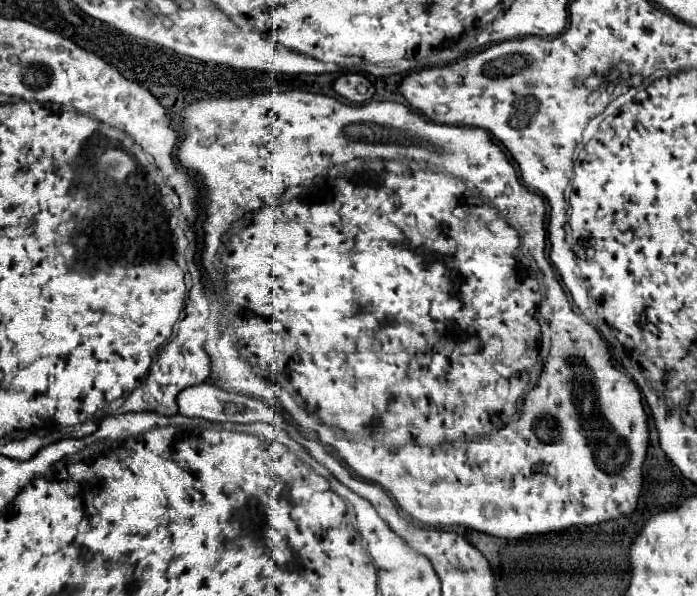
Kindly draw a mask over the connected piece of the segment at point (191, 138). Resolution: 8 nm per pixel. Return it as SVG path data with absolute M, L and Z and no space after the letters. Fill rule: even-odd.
M301 88L290 90L290 92L280 92L280 94L258 94L250 98L232 98L232 100L212 98L212 100L194 102L184 108L182 118L186 124L186 136L180 144L178 158L184 168L196 170L202 176L202 182L206 186L206 196L208 196L206 222L204 222L204 232L206 232L204 264L206 266L210 266L212 260L216 258L216 250L222 244L222 238L226 236L228 228L236 220L240 220L246 212L254 212L248 218L248 224L238 234L230 236L226 250L222 254L222 264L228 276L226 292L236 312L234 332L238 336L236 338L238 348L246 354L252 366L258 364L264 370L266 368L270 370L274 366L274 372L278 370L288 372L288 378L292 384L290 394L294 396L296 404L290 406L286 412L302 428L314 428L318 432L320 442L332 446L338 452L338 456L354 470L356 476L366 478L368 482L380 484L396 500L396 504L406 514L410 514L416 522L422 522L426 526L436 526L436 528L444 528L444 526L464 526L472 530L482 528L480 532L508 538L508 540L516 540L530 534L560 532L570 526L592 526L592 524L620 518L624 514L632 514L636 510L636 502L642 490L642 464L644 464L646 448L648 448L648 422L640 402L640 392L628 376L624 376L618 368L612 366L608 344L602 340L598 330L594 330L594 326L590 326L578 314L574 314L562 288L554 288L554 292L544 292L544 300L546 296L548 300L552 300L548 302L546 316L556 314L556 336L554 336L556 340L552 338L552 348L548 356L544 358L544 368L542 368L544 378L540 374L540 394L544 394L542 408L538 410L538 416L532 416L532 418L522 416L520 420L510 420L510 416L518 412L524 392L532 386L530 374L536 368L534 308L536 308L536 302L540 302L540 288L526 268L528 260L522 254L524 246L520 250L520 238L524 238L524 234L526 234L524 242L530 242L532 236L536 238L536 230L540 230L540 236L542 236L540 238L542 242L540 272L544 274L544 278L548 274L556 278L556 272L552 264L546 260L546 252L544 252L546 250L544 200L536 196L536 192L530 192L526 186L518 182L514 166L508 162L506 154L494 142L488 130L434 124L424 120L418 112L398 102L371 100L354 106L354 104L342 104L328 96L304 92ZM286 190L296 192L294 194L296 198L284 200L282 206L278 204L266 206L266 204L278 202L278 198L282 198ZM380 380L392 380L392 384L390 386L384 384L384 392L382 392ZM540 460L548 464L548 474L536 474L532 470L534 462L540 462Z

